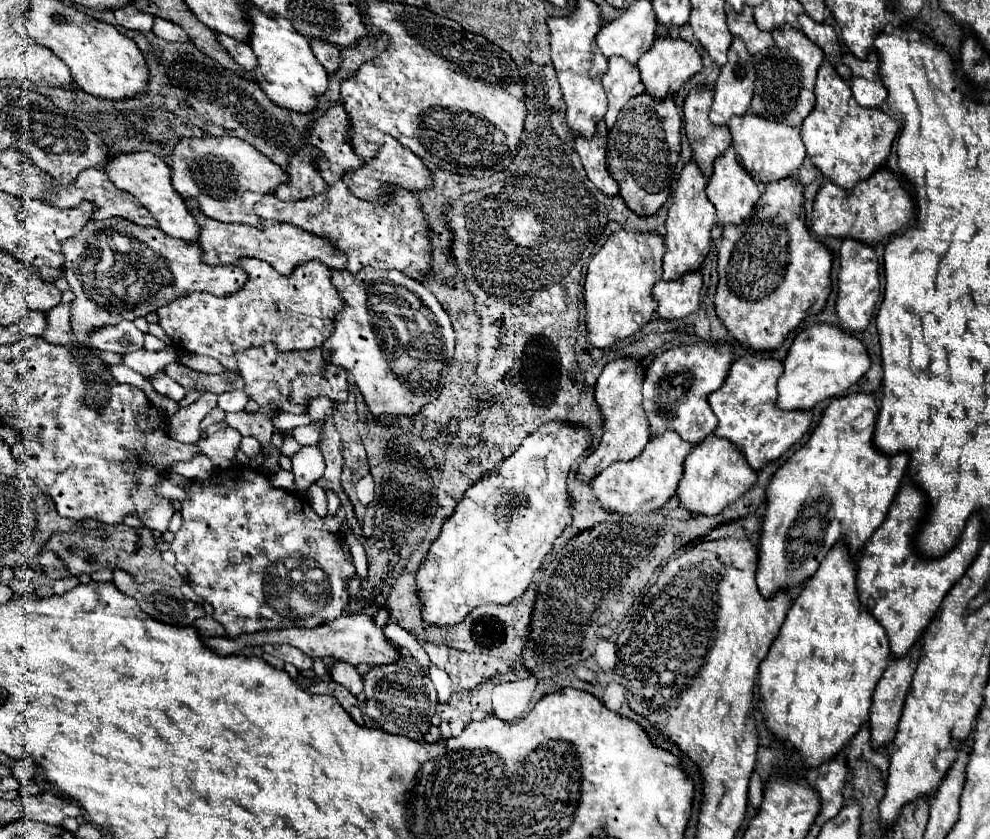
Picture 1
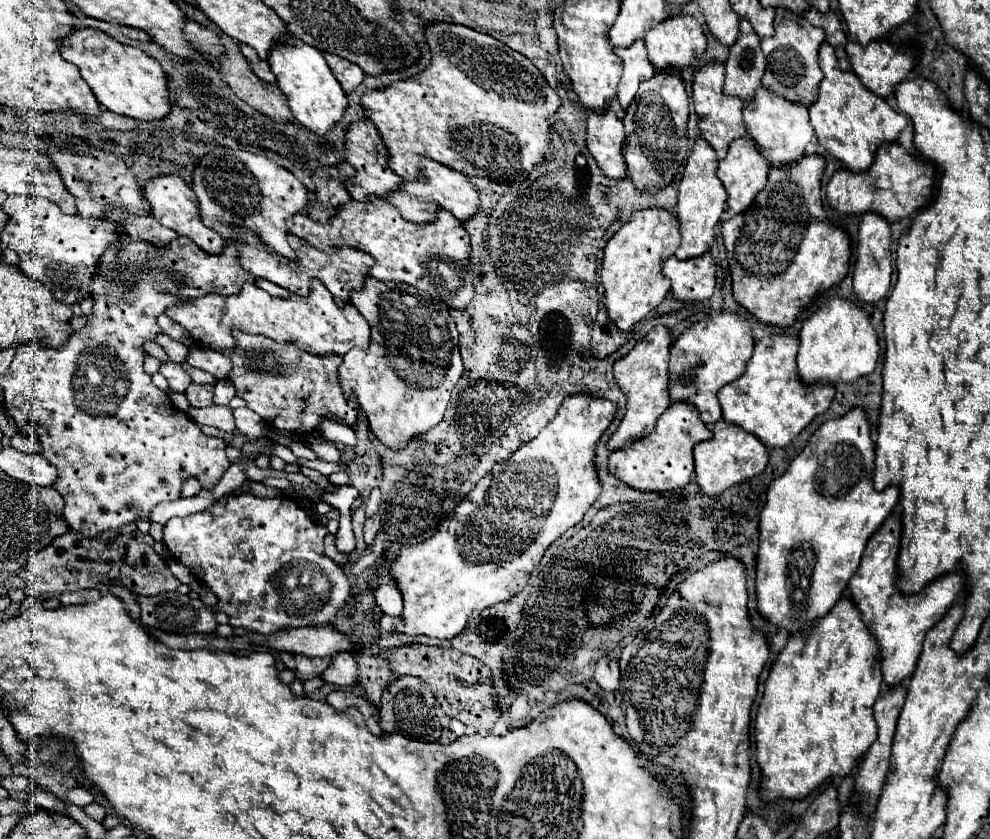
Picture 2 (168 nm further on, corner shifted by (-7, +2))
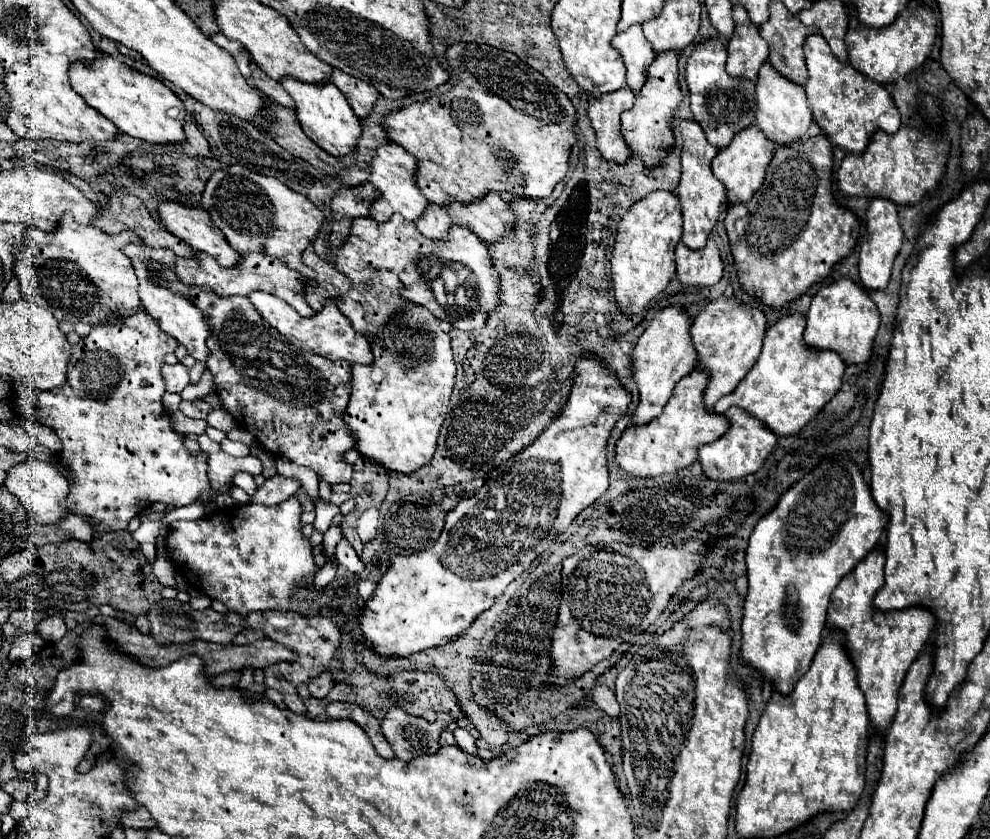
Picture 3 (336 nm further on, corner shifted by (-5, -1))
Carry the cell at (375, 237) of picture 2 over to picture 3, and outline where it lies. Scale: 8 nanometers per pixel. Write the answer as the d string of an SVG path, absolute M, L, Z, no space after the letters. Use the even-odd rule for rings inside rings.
M394 215L386 223L378 223L370 217L356 217L342 247L330 253L330 261L340 273L354 281L366 281L370 269L390 269L402 281L402 297L414 303L422 303L442 321L452 323L458 329L474 331L484 325L484 319L498 305L496 297L496 271L490 261L488 247L470 229L452 225L448 239L428 239L418 233L412 221Z

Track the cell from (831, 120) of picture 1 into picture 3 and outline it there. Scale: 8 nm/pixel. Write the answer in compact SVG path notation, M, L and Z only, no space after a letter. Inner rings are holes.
M810 35L804 41L804 53L808 65L808 83L804 85L808 105L812 109L816 125L834 147L860 155L866 151L872 135L878 129L886 133L896 133L900 129L900 113L888 89L874 81L866 81L866 77L862 77L850 63L840 63L832 55L822 35Z

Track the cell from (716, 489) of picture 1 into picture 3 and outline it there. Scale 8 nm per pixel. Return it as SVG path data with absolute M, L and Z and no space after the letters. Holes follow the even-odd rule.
M728 409L724 417L730 423L728 431L718 441L702 445L700 459L698 459L704 475L710 477L712 481L732 481L732 479L740 479L750 473L756 473L776 445L774 433L766 431L766 425L762 425L760 421L754 421L754 417L746 417L742 409Z

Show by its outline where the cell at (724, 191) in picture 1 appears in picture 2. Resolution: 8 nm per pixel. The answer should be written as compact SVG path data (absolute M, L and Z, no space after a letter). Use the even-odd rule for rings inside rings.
M746 134L742 138L738 138L736 142L732 142L732 146L728 148L726 158L722 158L718 162L718 168L716 168L716 176L720 178L720 182L724 184L724 188L728 192L726 204L728 204L728 210L730 212L740 214L740 212L744 212L752 204L752 200L756 198L756 194L766 186L768 168L770 168L770 164L760 154L760 150L752 142L752 136L750 134Z

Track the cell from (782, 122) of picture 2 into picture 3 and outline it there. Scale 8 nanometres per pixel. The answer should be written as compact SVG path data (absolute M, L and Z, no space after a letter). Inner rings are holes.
M764 63L760 69L760 77L756 81L756 127L774 143L774 145L790 145L794 141L802 141L812 125L812 113L806 105L804 87L792 85L780 73L770 69L770 63Z

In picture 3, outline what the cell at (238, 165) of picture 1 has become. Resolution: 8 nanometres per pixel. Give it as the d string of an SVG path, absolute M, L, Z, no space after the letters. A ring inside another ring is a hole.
M228 165L214 171L202 193L202 207L214 225L226 235L226 241L238 253L262 253L282 261L306 279L314 279L314 271L300 261L300 253L318 235L324 213L304 195L288 189L276 177L250 171L244 165Z

